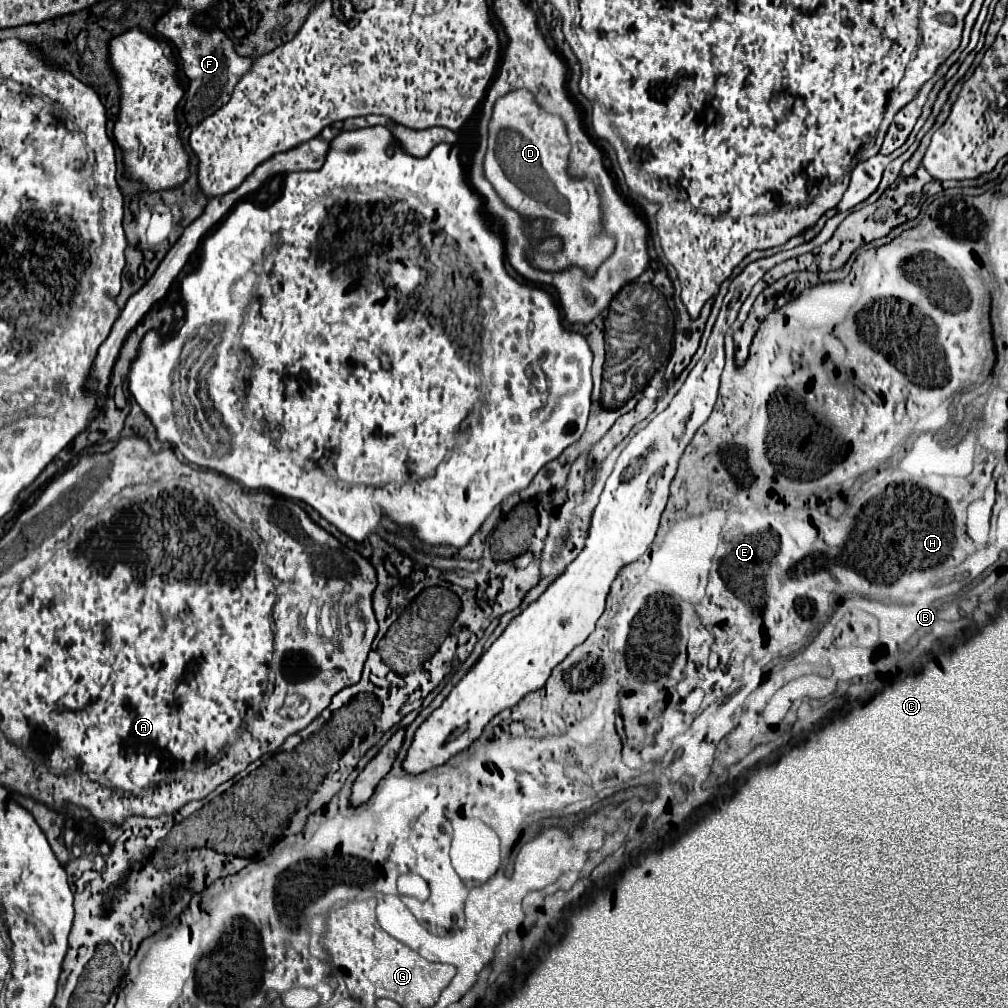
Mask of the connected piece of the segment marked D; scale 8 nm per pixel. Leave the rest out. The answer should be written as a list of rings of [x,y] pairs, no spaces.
[[[517,89],[509,91],[501,99],[495,101],[493,105],[493,115],[489,121],[489,135],[487,135],[487,155],[483,161],[483,175],[485,179],[493,185],[501,201],[517,211],[527,223],[535,219],[543,219],[543,235],[541,239],[547,237],[557,237],[561,239],[561,249],[555,253],[541,253],[537,249],[527,249],[527,259],[535,269],[541,271],[567,271],[571,267],[579,267],[585,271],[587,277],[593,277],[595,269],[599,269],[601,261],[605,261],[613,249],[615,249],[615,239],[605,233],[603,229],[603,213],[601,213],[601,197],[589,177],[577,179],[573,177],[567,167],[569,167],[569,151],[571,143],[567,137],[565,123],[559,115],[551,115],[543,111],[535,97],[527,89]]]

